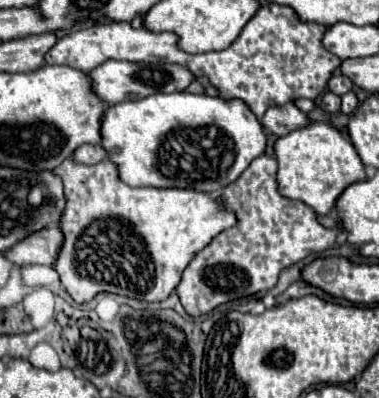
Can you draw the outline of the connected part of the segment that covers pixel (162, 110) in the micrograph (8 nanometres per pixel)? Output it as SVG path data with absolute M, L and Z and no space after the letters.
M171 92L151 94L141 100L129 100L107 106L101 116L101 146L117 166L119 178L129 186L155 188L193 188L197 192L217 194L223 186L235 182L253 158L265 152L265 132L255 114L241 100L221 100L205 94Z

